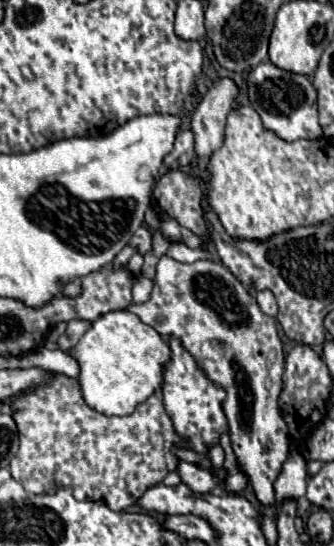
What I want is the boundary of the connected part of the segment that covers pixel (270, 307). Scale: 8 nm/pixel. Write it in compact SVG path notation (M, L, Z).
M263 290L263 292L257 292L255 298L257 298L257 304L259 304L261 312L265 312L267 316L277 316L277 302L275 302L273 292Z

